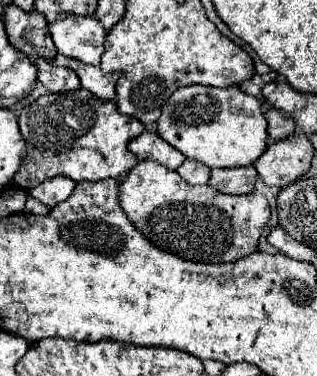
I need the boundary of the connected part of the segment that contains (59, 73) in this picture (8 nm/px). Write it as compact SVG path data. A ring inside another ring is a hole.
M37 58L35 66L39 70L39 82L49 90L49 92L69 92L69 90L77 90L79 88L79 78L73 70L69 68L61 68L61 66L53 66L51 62Z

